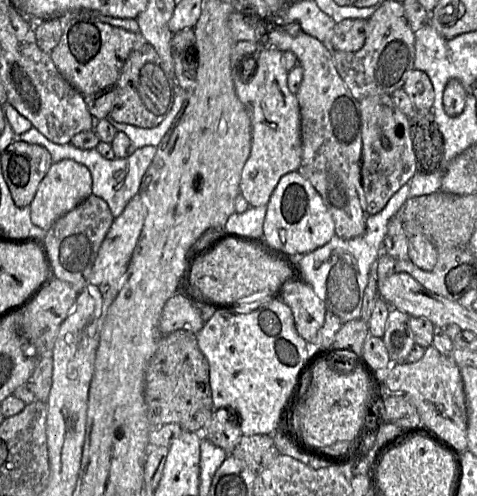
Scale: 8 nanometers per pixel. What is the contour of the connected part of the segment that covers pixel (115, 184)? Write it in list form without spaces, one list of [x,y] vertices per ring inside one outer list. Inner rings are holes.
[[[33,126],[19,135],[18,140],[45,147],[53,162],[71,159],[86,166],[92,177],[92,194],[106,201],[114,218],[117,218],[123,212],[127,203],[138,193],[144,173],[156,154],[156,147],[148,145],[136,149],[127,158],[105,159],[96,148],[79,149],[71,143],[53,143]]]

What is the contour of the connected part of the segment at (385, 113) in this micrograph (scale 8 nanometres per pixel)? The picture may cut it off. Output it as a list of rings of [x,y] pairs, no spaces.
[[[390,95],[367,96],[359,101],[361,112],[361,181],[369,215],[376,215],[392,196],[417,173],[410,121],[392,101]]]

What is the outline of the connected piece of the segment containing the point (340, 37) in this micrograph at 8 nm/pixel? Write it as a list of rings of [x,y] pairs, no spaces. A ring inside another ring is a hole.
[[[345,19],[335,24],[329,47],[332,50],[356,52],[363,47],[366,35],[367,20]]]

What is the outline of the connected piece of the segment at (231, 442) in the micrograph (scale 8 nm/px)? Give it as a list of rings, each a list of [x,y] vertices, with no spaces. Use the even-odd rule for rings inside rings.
[[[214,409],[210,419],[202,428],[202,438],[207,438],[214,445],[232,452],[242,437],[237,416],[228,417],[226,409]]]

